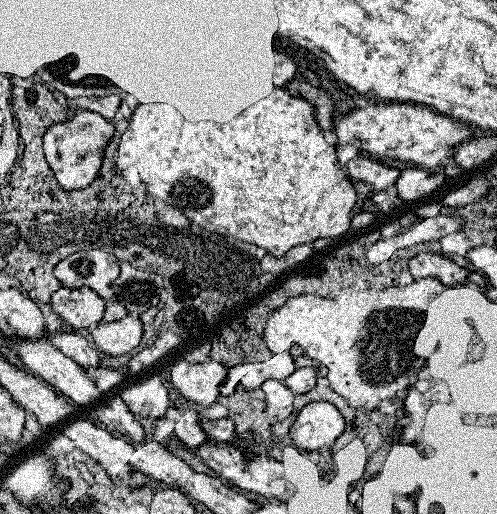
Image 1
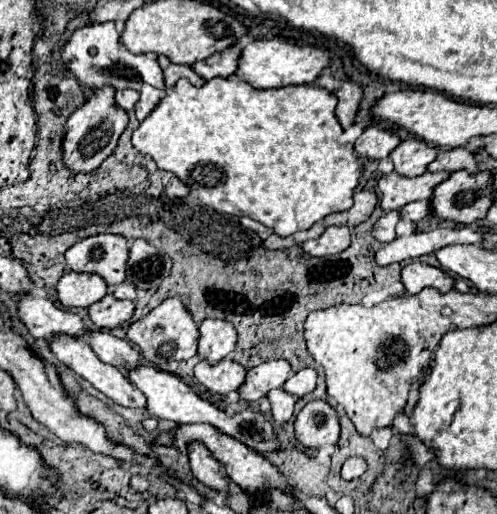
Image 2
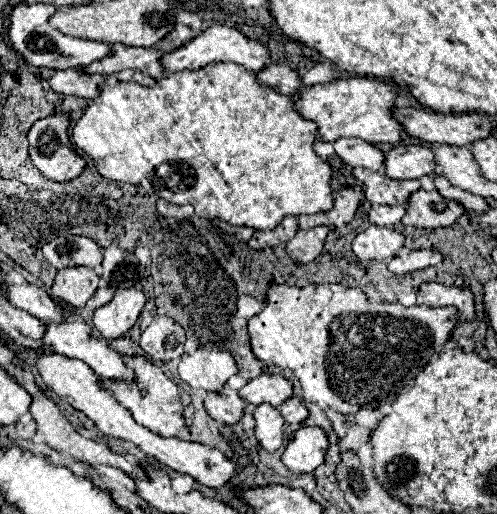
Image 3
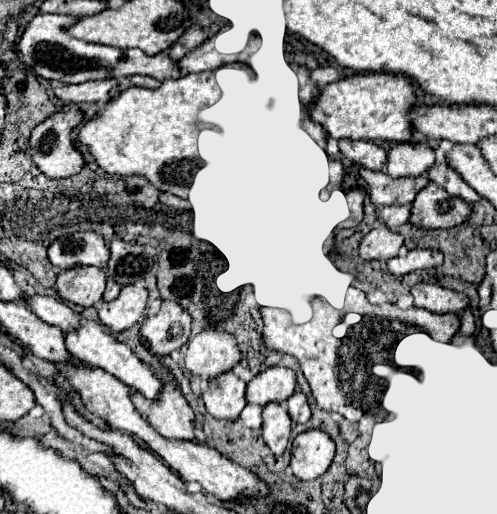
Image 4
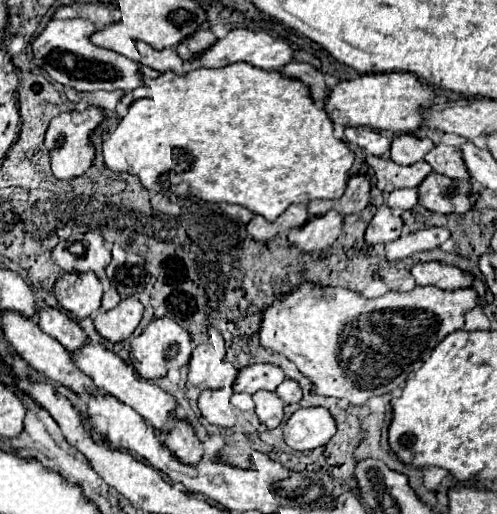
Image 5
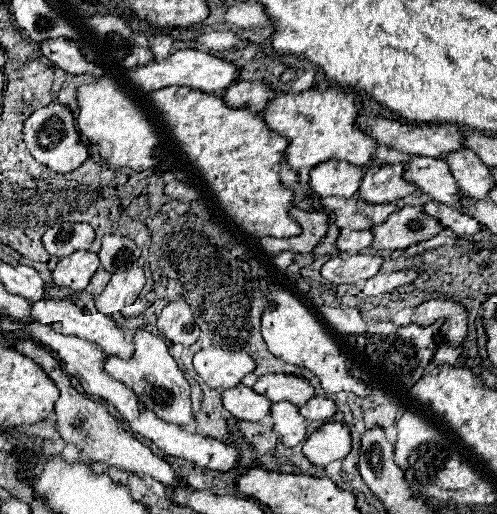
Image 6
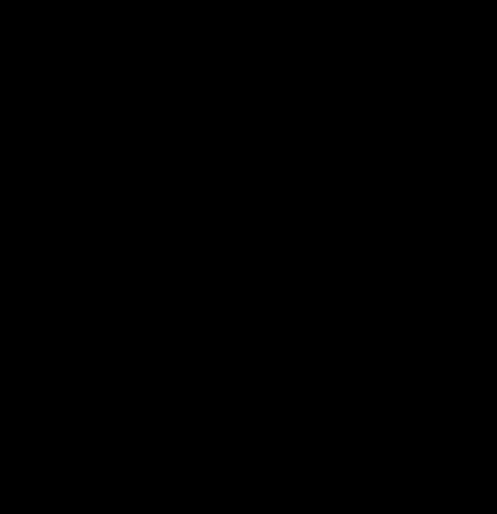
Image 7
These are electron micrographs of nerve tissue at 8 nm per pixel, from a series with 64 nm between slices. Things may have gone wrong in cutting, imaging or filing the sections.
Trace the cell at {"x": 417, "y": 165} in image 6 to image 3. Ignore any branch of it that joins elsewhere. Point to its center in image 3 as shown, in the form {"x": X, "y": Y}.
{"x": 458, "y": 163}

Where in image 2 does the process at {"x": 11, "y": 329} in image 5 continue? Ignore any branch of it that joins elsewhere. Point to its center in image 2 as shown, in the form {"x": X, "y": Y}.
{"x": 75, "y": 353}

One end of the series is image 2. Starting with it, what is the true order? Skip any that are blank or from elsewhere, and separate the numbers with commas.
2, 1, 5, 4, 3, 6

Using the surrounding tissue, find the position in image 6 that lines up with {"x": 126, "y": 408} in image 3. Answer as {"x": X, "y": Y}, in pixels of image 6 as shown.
{"x": 144, "y": 398}

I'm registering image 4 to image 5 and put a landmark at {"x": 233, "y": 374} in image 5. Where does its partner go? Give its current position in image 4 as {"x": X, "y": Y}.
{"x": 246, "y": 380}

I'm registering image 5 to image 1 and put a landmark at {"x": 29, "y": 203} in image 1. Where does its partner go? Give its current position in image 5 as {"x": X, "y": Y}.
{"x": 30, "y": 183}

